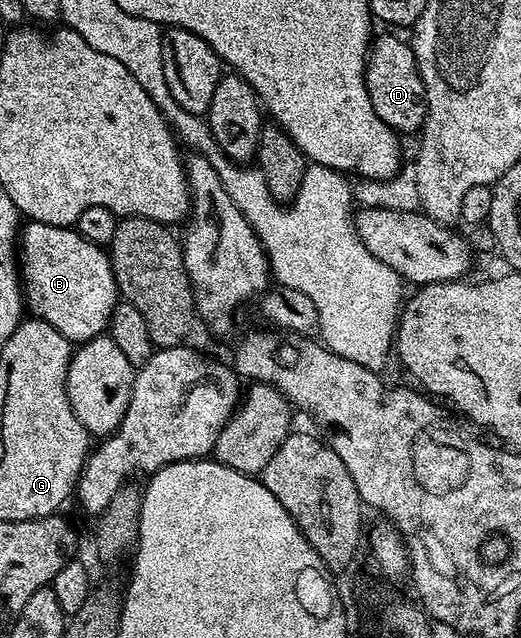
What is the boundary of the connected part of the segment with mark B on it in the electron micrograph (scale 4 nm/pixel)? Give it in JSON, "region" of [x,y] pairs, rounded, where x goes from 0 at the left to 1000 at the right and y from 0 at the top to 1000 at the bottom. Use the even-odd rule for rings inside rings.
{"region":[[[56,348],[35,375],[35,423],[52,486],[88,509],[104,509],[132,538],[171,538],[205,520],[226,458],[202,389],[165,378],[138,356]]]}

